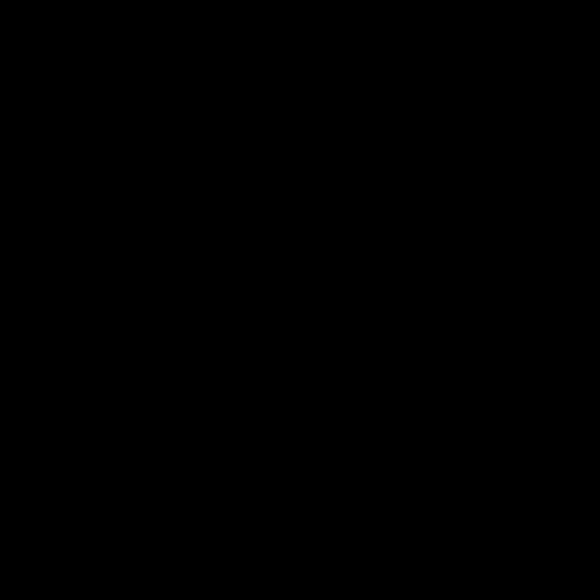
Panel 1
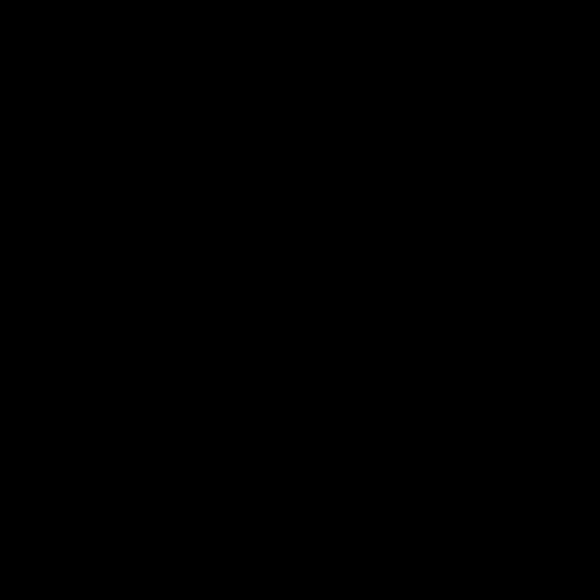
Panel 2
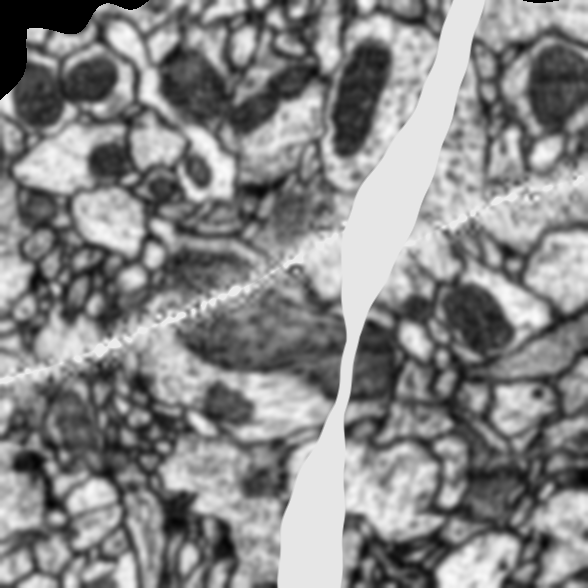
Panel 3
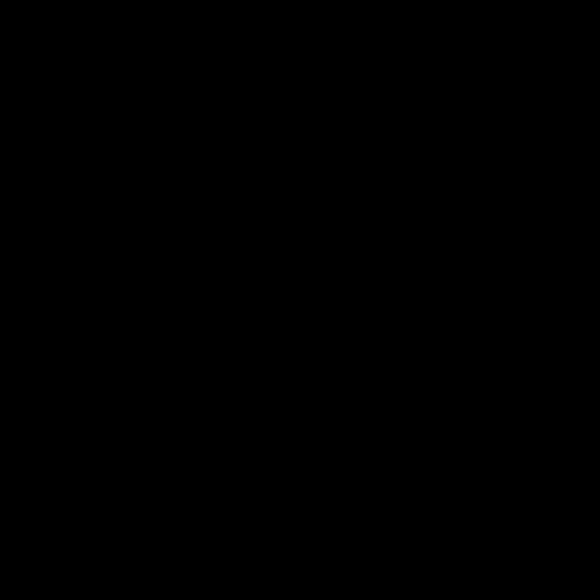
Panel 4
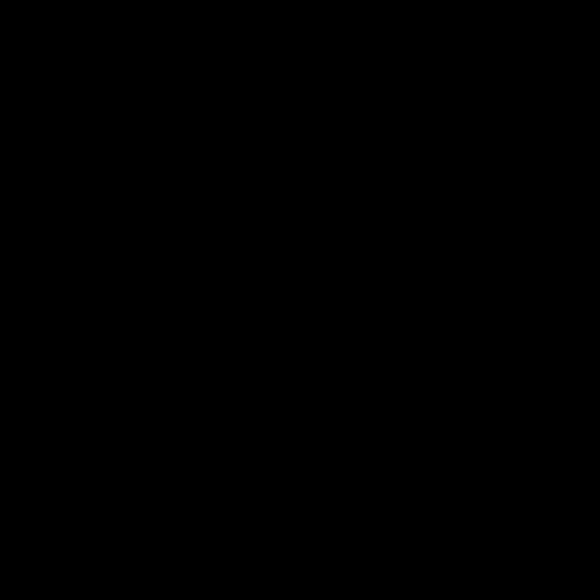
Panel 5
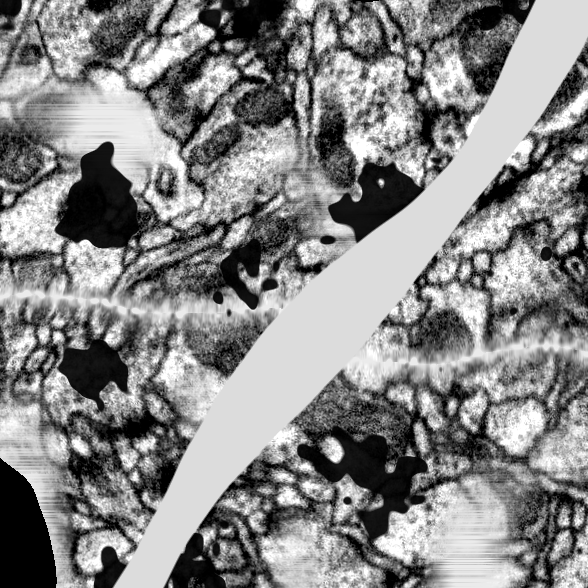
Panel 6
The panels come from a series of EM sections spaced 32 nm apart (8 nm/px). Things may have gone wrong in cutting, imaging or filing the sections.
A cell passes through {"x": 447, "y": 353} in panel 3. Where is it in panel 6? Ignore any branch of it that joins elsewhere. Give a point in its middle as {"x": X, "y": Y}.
{"x": 451, "y": 402}

